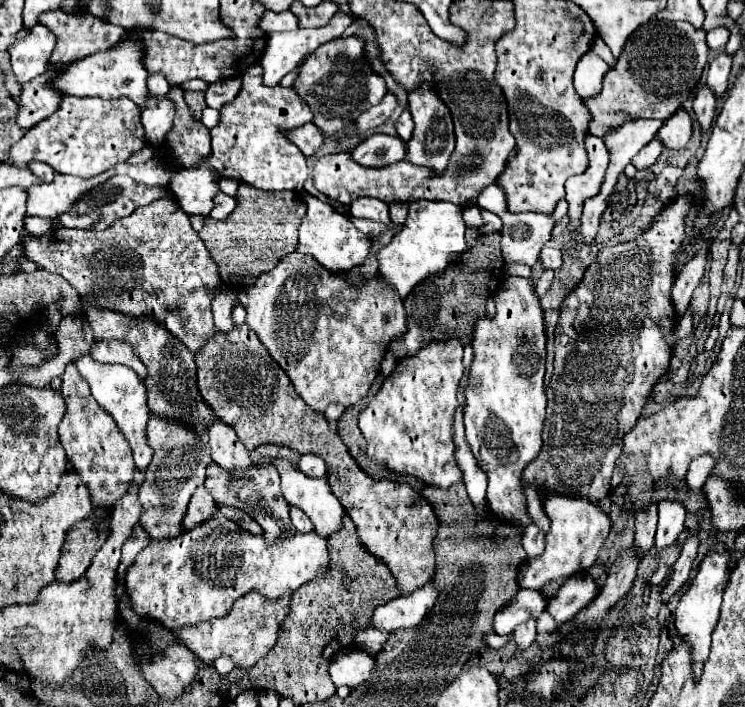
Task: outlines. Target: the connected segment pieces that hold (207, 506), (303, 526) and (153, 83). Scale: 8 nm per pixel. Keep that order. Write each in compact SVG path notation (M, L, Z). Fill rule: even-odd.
M198 487L196 493L192 495L190 503L188 503L186 515L182 517L182 529L194 529L194 527L198 527L202 521L206 521L208 517L212 517L212 513L216 509L218 507L214 505L214 499L210 497L208 489L206 487Z
M290 507L290 517L292 517L292 523L294 523L294 527L300 531L300 533L310 533L310 531L314 531L314 525L312 525L312 521L300 511L300 509L294 509L294 507Z
M150 73L148 77L148 89L152 95L166 95L170 91L170 83L162 73Z

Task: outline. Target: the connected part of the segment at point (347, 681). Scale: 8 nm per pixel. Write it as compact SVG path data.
M356 649L344 650L330 663L330 677L336 681L336 685L356 689L369 680L375 666L374 655Z

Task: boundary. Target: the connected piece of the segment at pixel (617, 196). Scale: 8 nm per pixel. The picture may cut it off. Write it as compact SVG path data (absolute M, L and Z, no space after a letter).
M622 175L618 179L614 193L610 195L610 205L604 213L604 221L614 221L624 213L630 213L634 205L636 205L636 181Z

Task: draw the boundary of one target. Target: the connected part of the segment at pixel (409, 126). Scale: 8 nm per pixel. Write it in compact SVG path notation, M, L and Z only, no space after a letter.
M406 111L398 117L398 121L394 123L394 127L396 127L396 133L398 133L398 137L400 137L402 141L410 141L412 129L414 129L414 121L412 121L410 115L406 115Z

